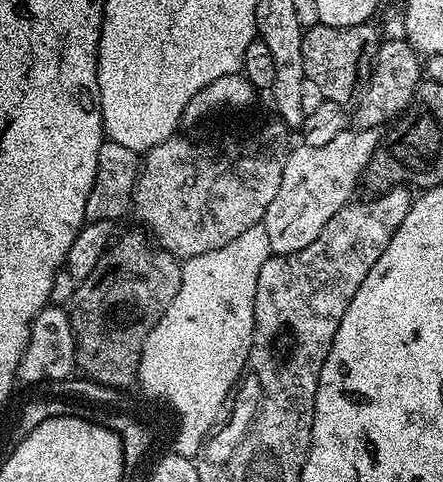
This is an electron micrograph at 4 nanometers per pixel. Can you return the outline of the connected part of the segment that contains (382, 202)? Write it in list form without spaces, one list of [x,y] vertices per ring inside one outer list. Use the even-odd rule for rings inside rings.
[[[393,186],[372,197],[375,198],[372,202],[352,200],[325,224],[321,236],[317,236],[309,248],[265,260],[257,278],[255,337],[249,360],[259,358],[257,364],[265,366],[267,360],[273,360],[273,368],[277,368],[277,364],[283,368],[277,375],[279,380],[291,380],[295,390],[309,390],[309,394],[313,390],[313,397],[317,396],[321,368],[329,356],[329,348],[333,348],[337,328],[341,328],[341,316],[345,316],[345,308],[353,304],[353,296],[357,296],[361,280],[369,276],[369,268],[373,268],[373,264],[381,260],[381,252],[389,248],[389,240],[393,240],[397,228],[401,228],[401,220],[409,216],[413,201],[410,192],[407,186]],[[263,318],[287,318],[296,330],[289,329],[288,338],[275,338],[286,332],[286,326],[279,320]]]

